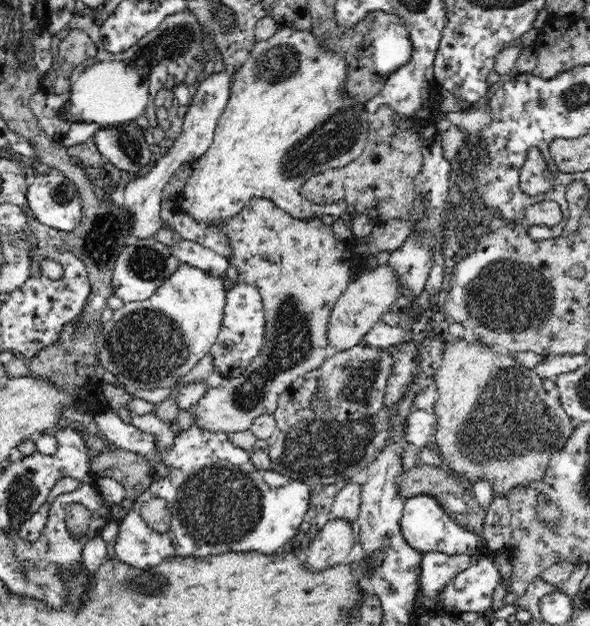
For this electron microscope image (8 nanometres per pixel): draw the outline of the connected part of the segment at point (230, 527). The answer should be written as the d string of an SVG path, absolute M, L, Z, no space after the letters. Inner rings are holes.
M109 407L94 414L94 420L113 448L129 449L147 459L159 459L160 463L167 466L169 470L167 477L154 477L149 489L143 491L134 500L132 509L118 522L118 536L111 545L111 554L119 562L135 567L137 570L145 570L159 566L172 556L206 558L237 551L257 551L269 555L297 535L304 515L309 509L311 486L273 470L253 467L251 451L233 445L225 432L211 432L201 428L194 421L189 429L180 430L174 435L171 447L164 452L157 452L153 434L145 433L131 424L125 424L118 412L113 412ZM153 498L165 499L171 508L171 527L163 533L151 529L140 516L141 505Z

